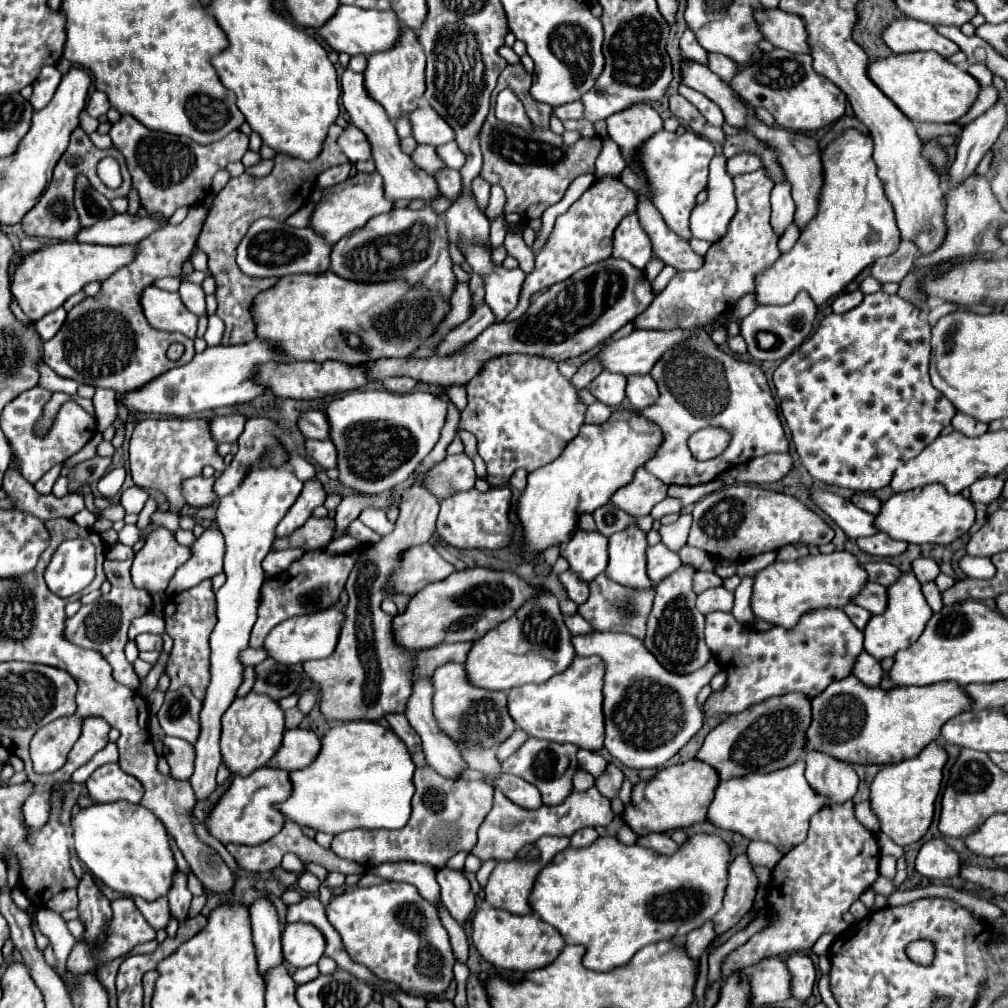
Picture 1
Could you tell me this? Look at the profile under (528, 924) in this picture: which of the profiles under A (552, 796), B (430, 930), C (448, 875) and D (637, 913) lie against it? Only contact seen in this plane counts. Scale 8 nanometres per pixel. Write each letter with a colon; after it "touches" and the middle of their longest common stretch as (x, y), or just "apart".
A: apart
B: apart
C: touches (474, 912)
D: touches (552, 925)

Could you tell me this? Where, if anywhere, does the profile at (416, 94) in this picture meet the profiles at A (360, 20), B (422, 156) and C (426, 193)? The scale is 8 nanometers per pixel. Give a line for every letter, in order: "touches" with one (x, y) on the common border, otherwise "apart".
A: touches (392, 46)
B: apart
C: touches (375, 100)

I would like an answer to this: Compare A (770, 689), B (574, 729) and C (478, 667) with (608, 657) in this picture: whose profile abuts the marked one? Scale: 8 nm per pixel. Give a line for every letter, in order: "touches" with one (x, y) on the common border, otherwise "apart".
A: touches (717, 662)
B: touches (602, 690)
C: touches (572, 645)

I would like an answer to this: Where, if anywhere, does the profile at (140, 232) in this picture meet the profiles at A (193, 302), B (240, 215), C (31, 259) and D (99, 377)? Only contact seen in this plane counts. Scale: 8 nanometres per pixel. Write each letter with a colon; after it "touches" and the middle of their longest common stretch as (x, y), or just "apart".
A: apart
B: apart
C: touches (104, 244)
D: touches (148, 234)

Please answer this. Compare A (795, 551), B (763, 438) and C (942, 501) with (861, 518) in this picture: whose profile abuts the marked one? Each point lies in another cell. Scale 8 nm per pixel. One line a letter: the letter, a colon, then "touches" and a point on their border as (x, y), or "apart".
A: apart
B: apart
C: touches (875, 524)

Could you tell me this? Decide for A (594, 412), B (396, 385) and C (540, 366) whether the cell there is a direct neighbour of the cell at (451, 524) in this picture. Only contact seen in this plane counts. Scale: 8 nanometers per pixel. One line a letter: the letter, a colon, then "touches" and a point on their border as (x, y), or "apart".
A: apart
B: apart
C: touches (499, 486)

